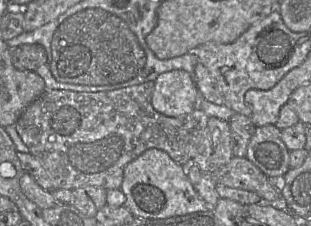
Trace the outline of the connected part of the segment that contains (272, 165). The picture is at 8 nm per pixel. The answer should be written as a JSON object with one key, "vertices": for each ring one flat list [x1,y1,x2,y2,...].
{"vertices":[[272,124,255,128,246,157,274,182,280,183,290,169,290,151,281,140,281,130]]}

